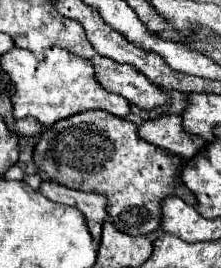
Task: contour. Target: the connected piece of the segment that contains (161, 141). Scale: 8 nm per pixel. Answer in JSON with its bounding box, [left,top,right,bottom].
[136,114,204,160]

